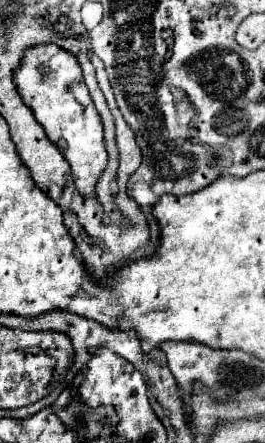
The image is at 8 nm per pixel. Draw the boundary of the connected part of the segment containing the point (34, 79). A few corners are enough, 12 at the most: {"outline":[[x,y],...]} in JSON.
{"outline":[[30,48],[16,86],[94,196],[108,164],[76,56]]}

